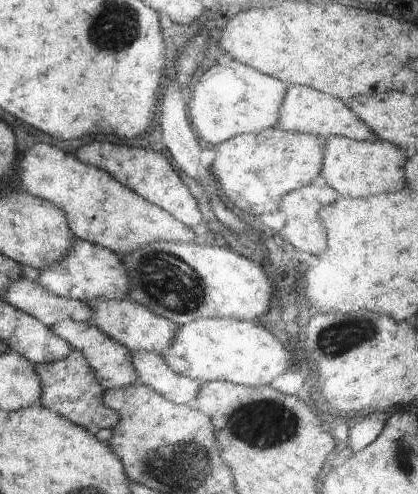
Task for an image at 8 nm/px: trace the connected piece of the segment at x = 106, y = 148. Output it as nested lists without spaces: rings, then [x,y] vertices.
[[[90,142],[90,144],[84,144],[76,152],[76,158],[80,162],[94,164],[94,166],[106,170],[112,178],[116,178],[118,182],[122,182],[124,186],[128,186],[130,190],[134,190],[148,202],[164,208],[174,218],[178,218],[182,224],[194,228],[202,222],[202,214],[196,206],[196,200],[192,198],[186,184],[180,180],[180,176],[174,172],[170,162],[162,154],[148,150],[148,148],[134,148],[134,146],[112,144],[112,142]]]

